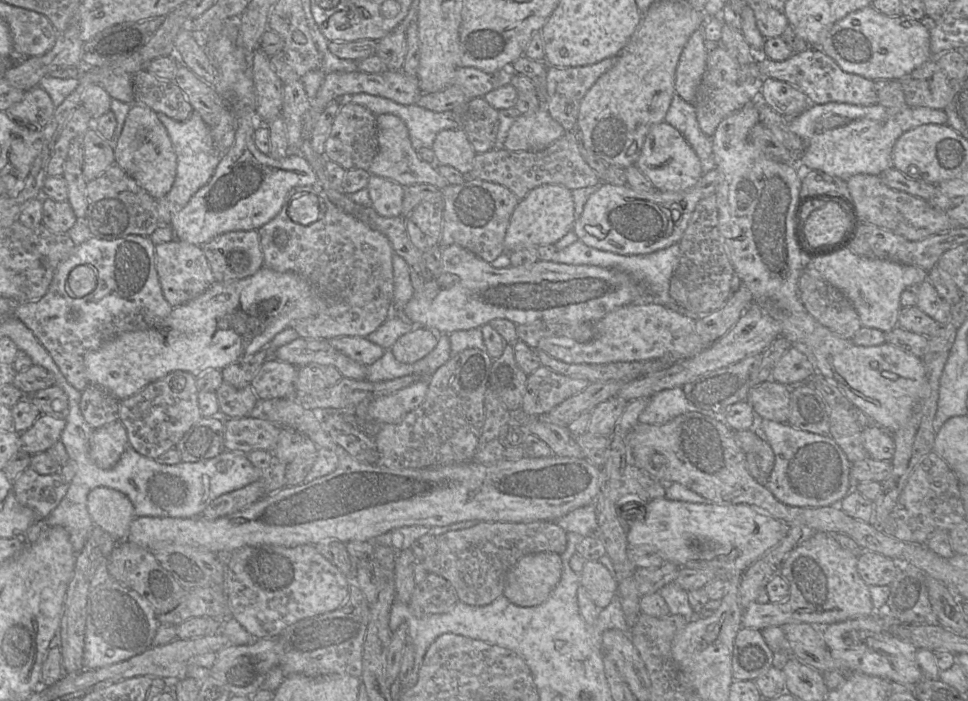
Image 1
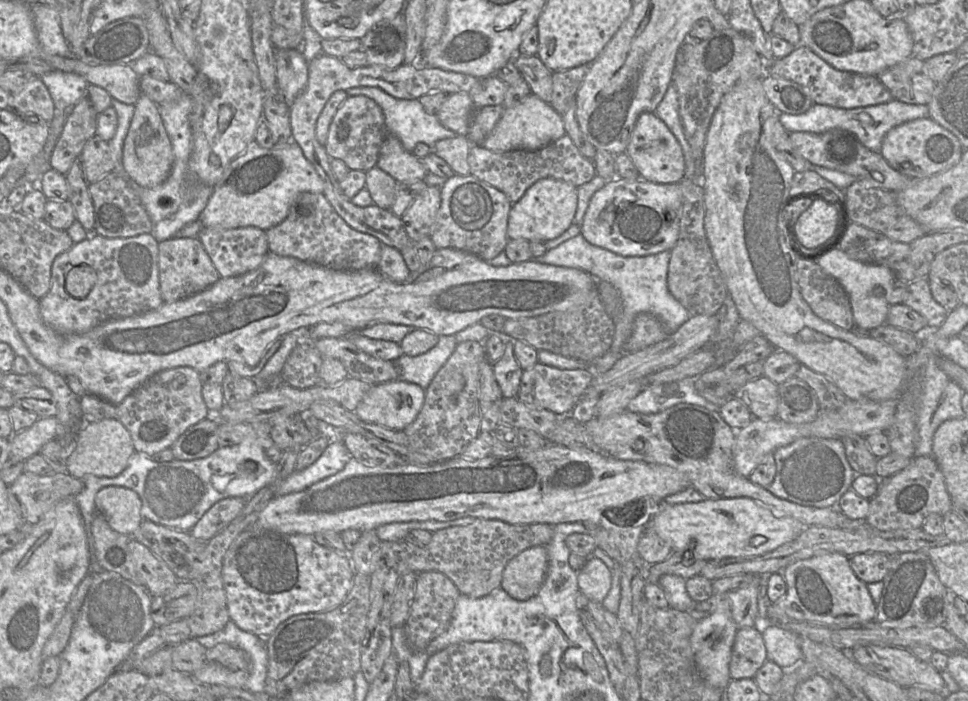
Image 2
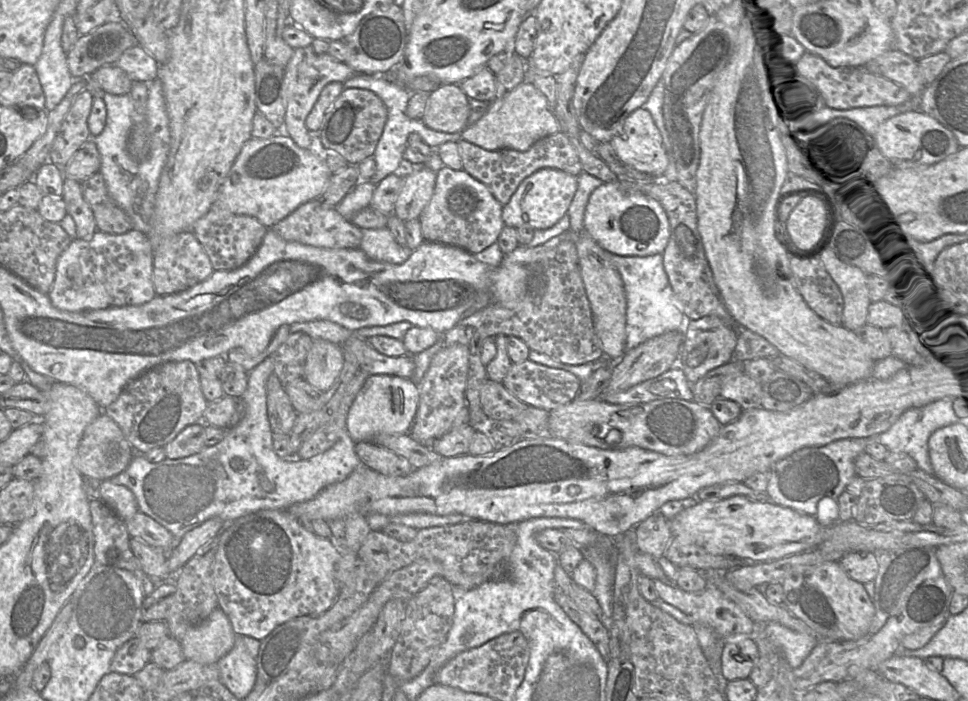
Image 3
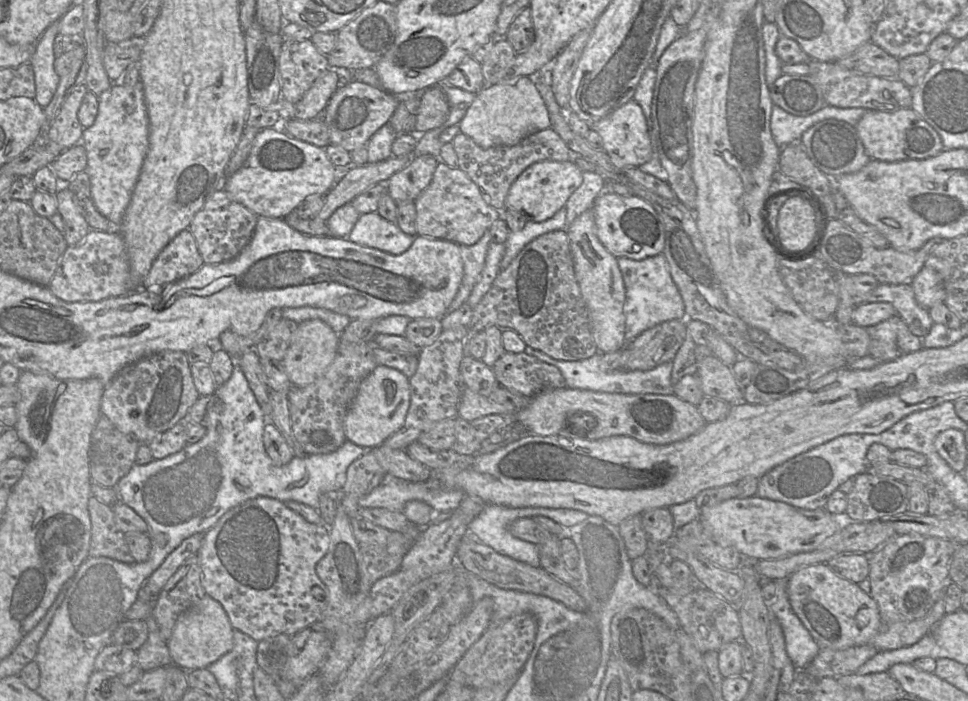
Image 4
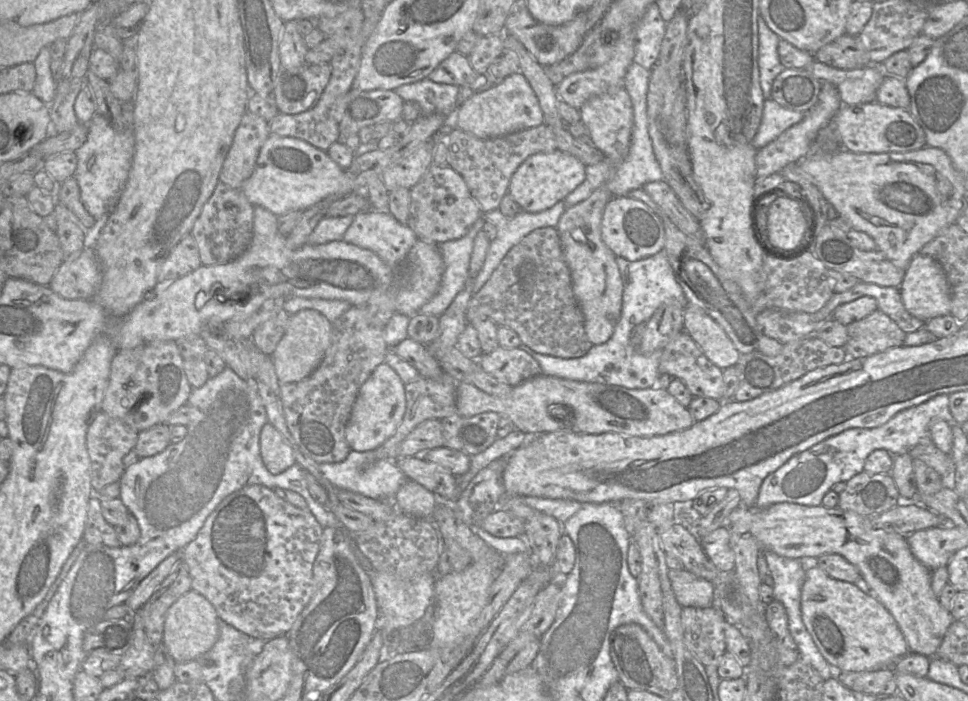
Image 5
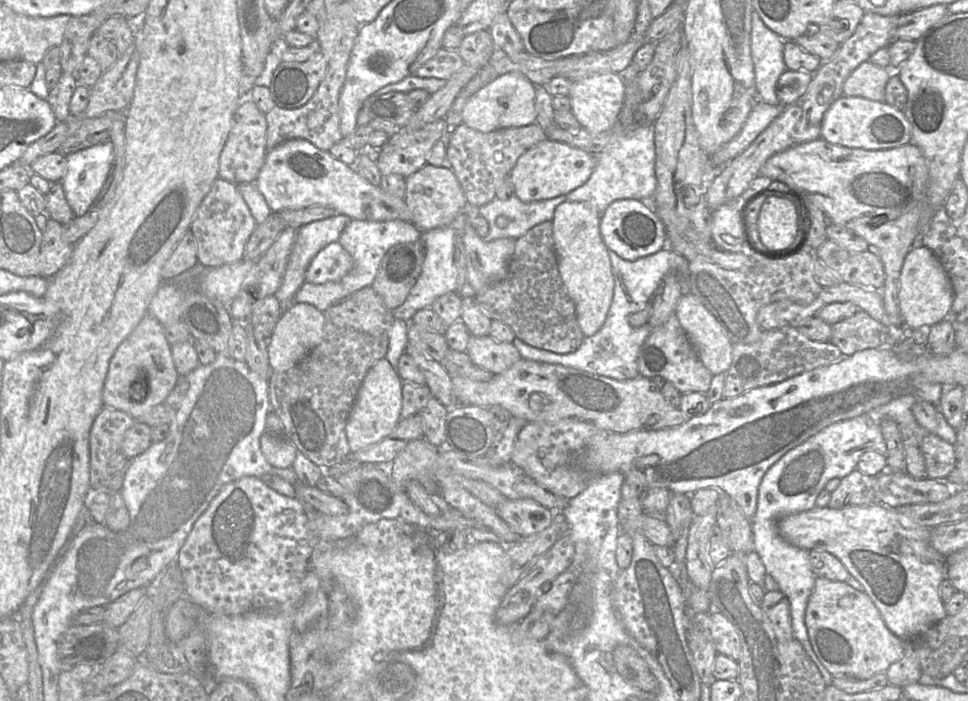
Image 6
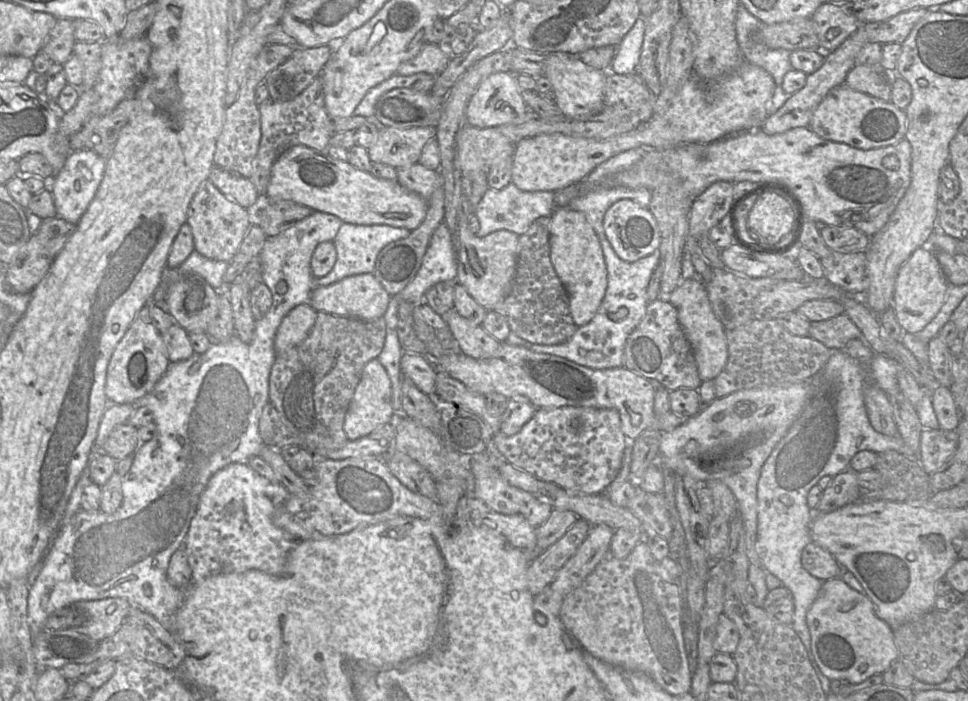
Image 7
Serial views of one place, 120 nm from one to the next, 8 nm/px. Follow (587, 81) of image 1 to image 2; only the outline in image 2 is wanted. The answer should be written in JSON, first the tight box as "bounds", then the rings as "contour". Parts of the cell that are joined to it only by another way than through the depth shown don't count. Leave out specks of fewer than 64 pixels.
{"bounds":[550,64,590,116],"contour":[[[583,64],[568,70],[553,72],[553,92],[550,105],[561,116],[567,111],[571,103],[575,102],[577,91],[589,67],[590,64]]]}

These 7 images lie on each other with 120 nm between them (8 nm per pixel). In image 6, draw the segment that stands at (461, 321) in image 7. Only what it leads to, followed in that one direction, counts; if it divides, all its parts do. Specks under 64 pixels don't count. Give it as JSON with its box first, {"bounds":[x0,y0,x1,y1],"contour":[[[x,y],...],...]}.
{"bounds":[466,335,522,374],"contour":[[[471,335],[466,353],[475,365],[492,374],[500,374],[522,359],[512,343],[497,342],[489,335]]]}

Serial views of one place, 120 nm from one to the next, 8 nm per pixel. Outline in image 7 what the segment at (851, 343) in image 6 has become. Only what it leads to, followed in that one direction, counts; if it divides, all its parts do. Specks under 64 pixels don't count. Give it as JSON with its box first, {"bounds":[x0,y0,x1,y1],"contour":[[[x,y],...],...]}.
{"bounds":[808,313,862,350],"contour":[[[843,313],[824,321],[810,322],[808,337],[830,350],[843,350],[850,340],[859,339],[862,335],[856,325]]]}

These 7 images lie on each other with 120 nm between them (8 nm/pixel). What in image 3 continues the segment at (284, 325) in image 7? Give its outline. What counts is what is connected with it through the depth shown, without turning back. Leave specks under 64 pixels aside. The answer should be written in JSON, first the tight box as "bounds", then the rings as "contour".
{"bounds":[303,339,344,391],"contour":[[[314,339],[308,353],[303,378],[314,388],[327,391],[337,380],[344,365],[340,345]]]}

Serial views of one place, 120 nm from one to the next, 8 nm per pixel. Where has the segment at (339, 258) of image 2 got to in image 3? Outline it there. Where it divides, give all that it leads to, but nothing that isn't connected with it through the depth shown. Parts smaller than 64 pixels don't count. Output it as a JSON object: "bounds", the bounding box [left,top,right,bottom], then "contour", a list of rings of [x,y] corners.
{"bounds":[271,200,362,249],"contour":[[[318,200],[300,205],[271,229],[286,241],[329,249],[358,249],[362,239],[359,227],[346,220],[334,208],[323,207]]]}

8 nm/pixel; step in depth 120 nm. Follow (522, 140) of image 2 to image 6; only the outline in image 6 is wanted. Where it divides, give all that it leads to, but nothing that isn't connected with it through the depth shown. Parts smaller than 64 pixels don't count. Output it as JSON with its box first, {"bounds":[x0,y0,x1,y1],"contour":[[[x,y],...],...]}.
{"bounds":[462,72,536,132],"contour":[[[518,72],[499,75],[473,94],[462,110],[462,121],[468,127],[491,132],[502,128],[521,127],[536,123],[535,85]]]}

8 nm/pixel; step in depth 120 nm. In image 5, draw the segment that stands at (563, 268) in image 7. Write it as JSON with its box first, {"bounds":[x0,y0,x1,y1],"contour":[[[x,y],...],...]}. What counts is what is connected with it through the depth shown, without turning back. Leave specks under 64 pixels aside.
{"bounds":[556,183,623,345],"contour":[[[605,183],[588,199],[567,207],[556,227],[570,270],[572,290],[584,317],[584,330],[592,345],[603,344],[611,338],[622,309],[623,282],[616,256],[601,238],[602,215],[611,198]]]}

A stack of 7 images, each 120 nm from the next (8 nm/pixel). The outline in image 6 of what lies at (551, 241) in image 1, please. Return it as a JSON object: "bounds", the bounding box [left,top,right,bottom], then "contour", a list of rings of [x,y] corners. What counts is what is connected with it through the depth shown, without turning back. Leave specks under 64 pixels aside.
{"bounds":[510,138,596,203],"contour":[[[546,138],[527,149],[517,160],[510,173],[515,194],[524,203],[546,200],[582,186],[591,176],[596,157],[564,142]]]}

